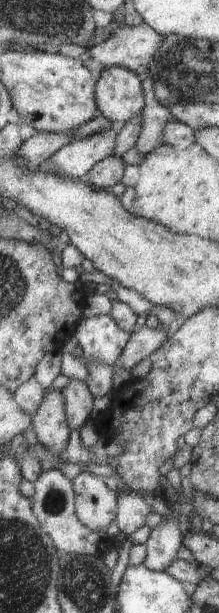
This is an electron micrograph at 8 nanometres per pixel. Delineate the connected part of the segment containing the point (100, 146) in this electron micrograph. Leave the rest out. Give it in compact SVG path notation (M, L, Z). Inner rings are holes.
M104 127L58 149L44 167L53 173L84 181L97 162L115 154L117 136L116 129Z

